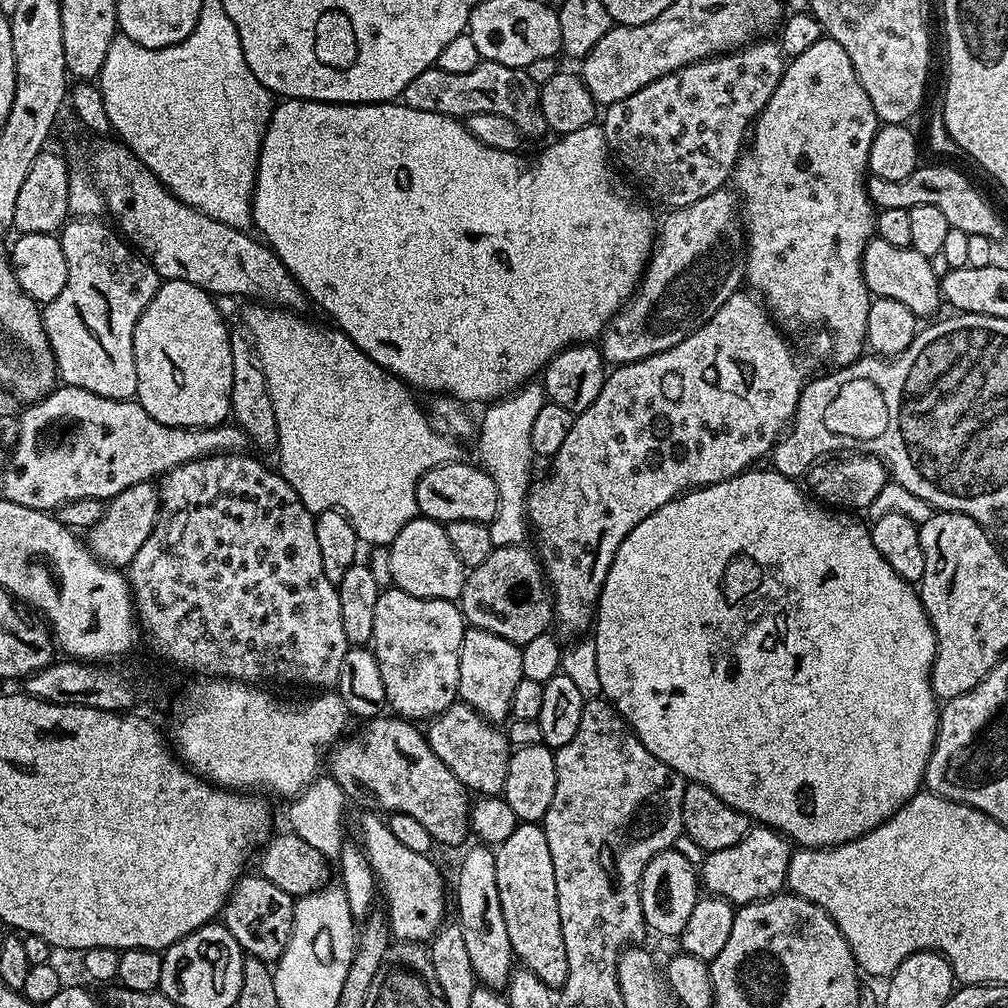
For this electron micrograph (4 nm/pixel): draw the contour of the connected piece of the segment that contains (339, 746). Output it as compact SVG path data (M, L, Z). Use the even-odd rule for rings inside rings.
M381 714L365 724L361 732L353 731L331 745L326 756L327 775L342 786L351 803L361 804L364 810L409 814L429 831L437 845L460 845L470 834L470 793L434 754L425 733L392 714Z

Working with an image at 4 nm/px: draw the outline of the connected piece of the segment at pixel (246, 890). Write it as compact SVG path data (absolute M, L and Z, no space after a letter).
M259 874L245 875L236 884L236 890L224 903L222 923L234 934L238 946L245 954L275 962L282 958L292 937L294 898L286 890L278 890L274 882Z

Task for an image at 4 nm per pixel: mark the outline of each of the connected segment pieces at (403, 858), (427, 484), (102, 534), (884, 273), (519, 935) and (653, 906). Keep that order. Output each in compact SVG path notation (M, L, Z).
M364 814L361 818L358 840L382 889L382 900L384 898L388 903L386 915L393 937L400 942L431 941L446 920L444 876L436 869L433 857L423 856L409 850L407 846L402 846L402 842L398 842L398 838L390 834L387 819L376 814Z
M459 462L439 465L436 469L426 470L417 482L417 510L425 520L438 520L441 524L450 522L482 522L489 525L498 514L498 486L494 486L494 478L475 463Z
M152 482L135 484L107 501L104 517L93 528L87 529L86 543L92 553L108 567L117 570L127 569L134 554L138 554L142 542L150 538L150 530L154 530L159 513L160 494L157 485Z
M878 238L869 240L862 258L864 281L873 297L902 302L918 318L930 315L942 304L940 276L932 269L932 264L929 257L918 254L918 250L912 247L890 246L890 242L882 242Z
M520 822L514 832L505 841L502 841L495 849L496 853L496 877L498 878L498 902L502 906L502 918L506 918L506 934L510 934L510 946L513 957L523 967L530 969L546 986L553 990L563 988L568 973L568 963L566 962L566 942L562 942L562 922L558 918L558 886L554 886L554 862L550 862L550 845L546 842L546 834L543 827L536 822Z
M675 847L659 851L643 868L640 901L645 927L649 931L654 930L662 936L679 937L699 897L700 883L696 866L679 854Z

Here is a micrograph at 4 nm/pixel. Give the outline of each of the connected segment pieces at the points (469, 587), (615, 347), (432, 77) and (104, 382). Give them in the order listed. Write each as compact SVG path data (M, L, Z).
M515 544L493 548L482 566L465 575L458 607L471 627L523 646L553 627L552 597L535 551L524 544Z
M722 187L690 206L671 209L661 224L659 221L652 254L648 257L648 267L644 269L644 274L640 277L631 298L620 306L620 311L604 327L599 337L600 354L609 365L633 364L642 358L650 358L654 354L678 346L678 342L685 340L692 332L697 332L720 309L722 302L741 291L742 281L745 279L745 253L732 252L732 244L738 243L739 240L741 243L742 240L737 213L736 216L732 213L735 204L737 207L737 193Z
M481 60L474 70L466 74L450 74L435 66L422 70L418 78L406 86L402 103L414 110L426 110L443 116L467 118L470 114L502 114L510 118L520 131L521 137L545 135L548 132L546 118L542 118L540 85L535 84L523 68L502 66L498 62Z
M72 218L60 229L58 235L62 254L66 254L68 271L66 286L62 286L62 294L58 294L58 298L43 305L44 329L56 359L59 379L67 387L90 390L102 398L111 400L130 400L135 397L138 386L138 374L132 349L134 326L162 281L152 269L152 265L143 256L133 251L111 227L108 229L101 220L100 218Z

